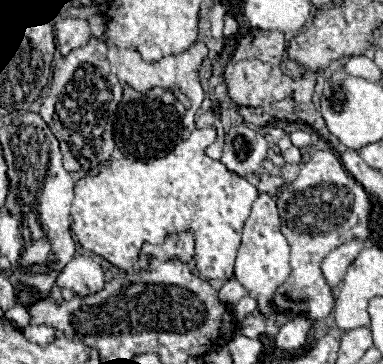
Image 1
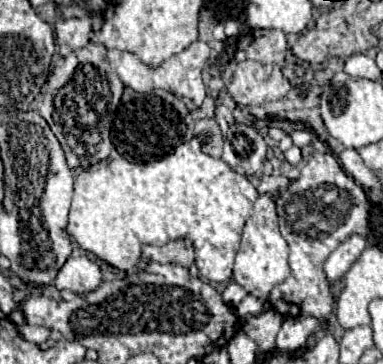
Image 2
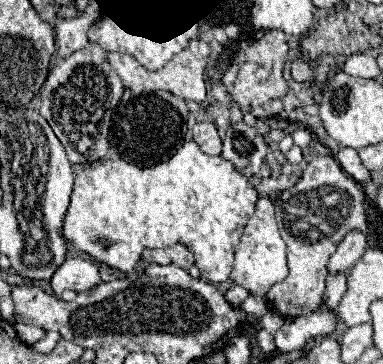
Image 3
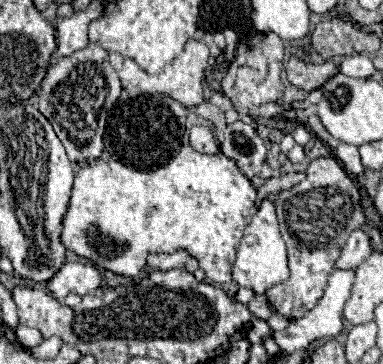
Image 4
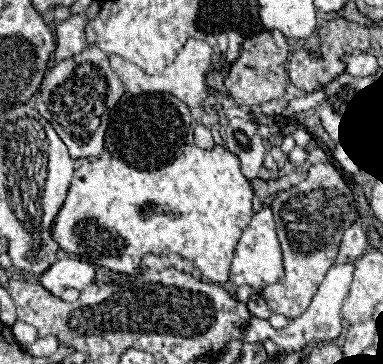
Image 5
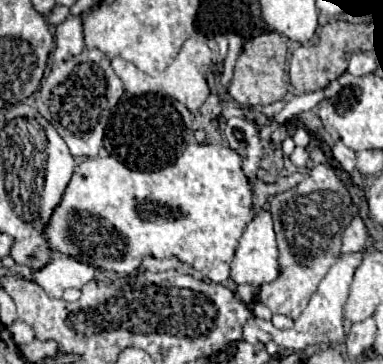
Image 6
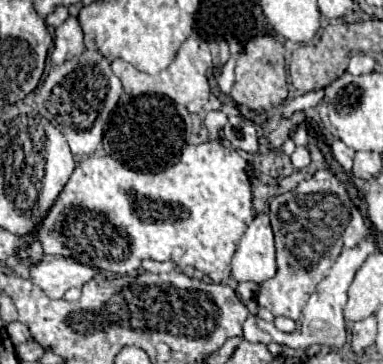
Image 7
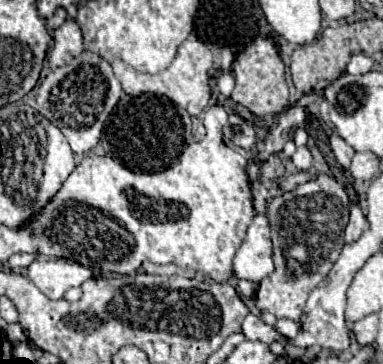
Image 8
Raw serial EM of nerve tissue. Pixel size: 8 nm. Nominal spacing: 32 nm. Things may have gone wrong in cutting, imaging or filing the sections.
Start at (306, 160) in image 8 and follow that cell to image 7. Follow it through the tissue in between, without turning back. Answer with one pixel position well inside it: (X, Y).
(300, 159)

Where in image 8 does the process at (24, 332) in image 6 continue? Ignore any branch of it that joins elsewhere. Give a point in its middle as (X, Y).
(17, 333)

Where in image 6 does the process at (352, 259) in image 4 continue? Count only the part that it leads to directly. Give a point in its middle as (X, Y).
(354, 239)

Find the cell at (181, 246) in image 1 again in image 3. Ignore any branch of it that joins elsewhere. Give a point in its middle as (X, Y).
(178, 255)

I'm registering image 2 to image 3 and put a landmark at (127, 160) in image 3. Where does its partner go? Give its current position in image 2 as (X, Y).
(127, 160)

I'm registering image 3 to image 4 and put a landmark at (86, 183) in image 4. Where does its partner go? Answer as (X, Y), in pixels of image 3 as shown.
(86, 181)

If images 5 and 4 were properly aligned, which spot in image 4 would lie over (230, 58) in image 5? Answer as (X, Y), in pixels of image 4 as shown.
(227, 60)

